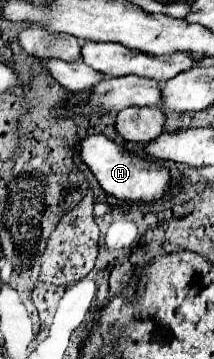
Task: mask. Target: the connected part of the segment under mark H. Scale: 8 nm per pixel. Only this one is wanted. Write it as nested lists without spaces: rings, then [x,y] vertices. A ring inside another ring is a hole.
[[[90,135],[90,137],[82,139],[80,141],[80,159],[82,159],[82,163],[88,165],[94,179],[98,181],[98,185],[106,193],[110,193],[118,199],[154,201],[154,199],[164,197],[172,185],[170,171],[166,167],[162,167],[160,163],[154,163],[150,159],[142,159],[140,155],[128,151],[124,145],[114,143],[112,139],[104,137],[104,135]]]

